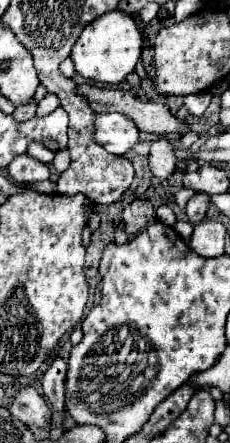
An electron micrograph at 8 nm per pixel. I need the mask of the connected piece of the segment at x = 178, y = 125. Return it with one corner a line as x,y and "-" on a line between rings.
93,84
75,86
95,112
119,112
135,122
141,132
165,136
183,130
185,122
173,116
161,102
141,102
135,94
117,88
99,88

